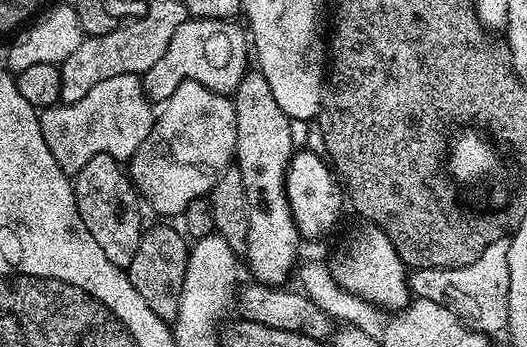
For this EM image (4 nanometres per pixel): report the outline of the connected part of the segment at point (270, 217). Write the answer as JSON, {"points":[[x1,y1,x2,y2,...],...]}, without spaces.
{"points":[[259,69,245,71,242,81,234,92,236,104,236,154,238,166,242,173,242,181,246,184,246,201,250,209,250,233,248,234,248,267,252,270,251,278,258,283,265,283,268,287,279,287,287,284,288,278,293,278,298,267,296,246,302,243,300,230,292,216,292,206,288,200,288,165,292,161,294,146,292,147,293,120,282,113,278,101,274,101,274,89]]}

